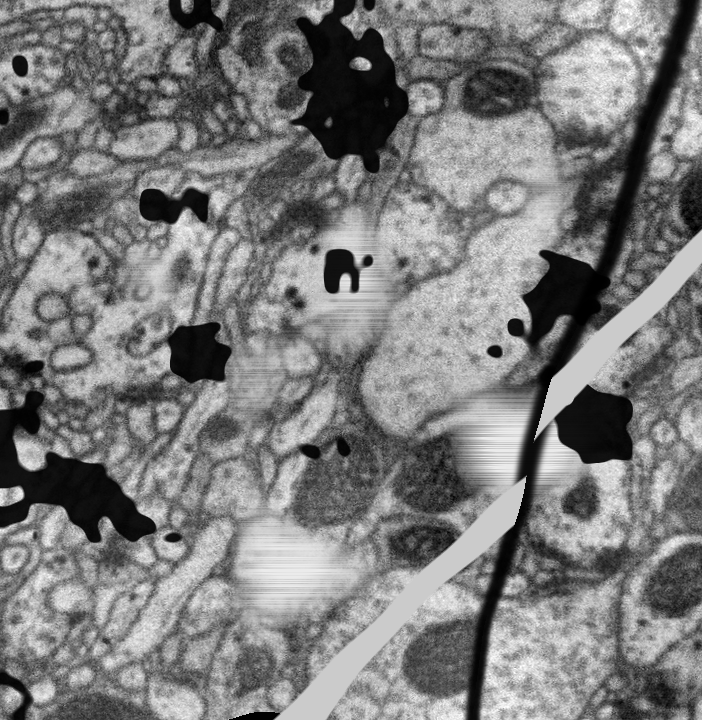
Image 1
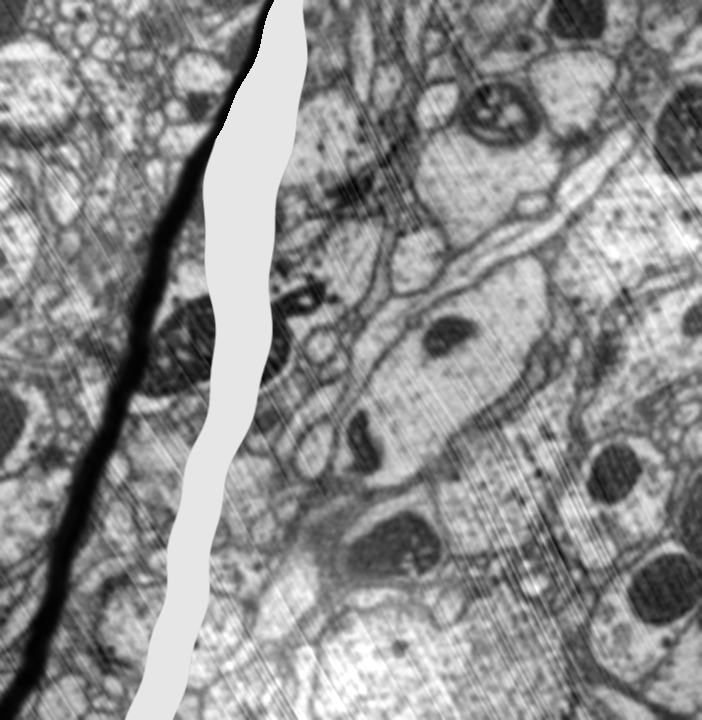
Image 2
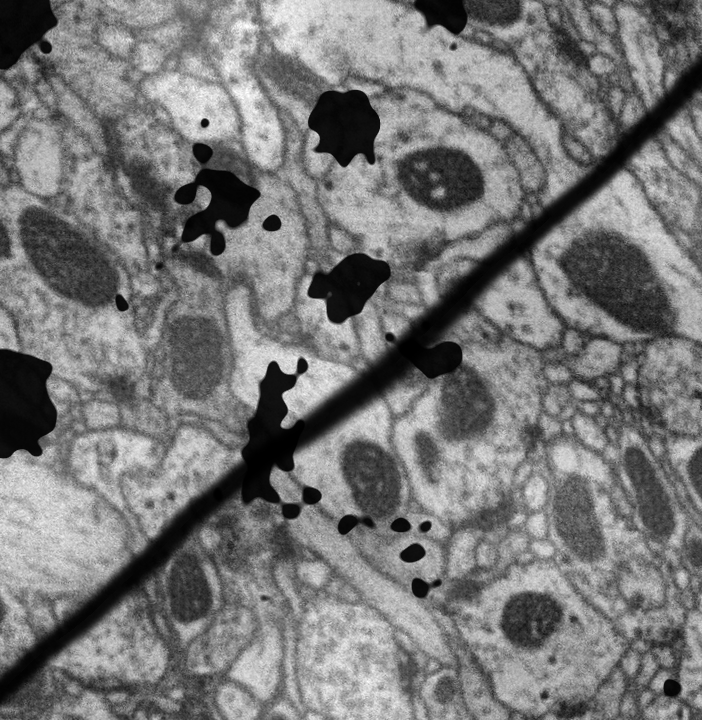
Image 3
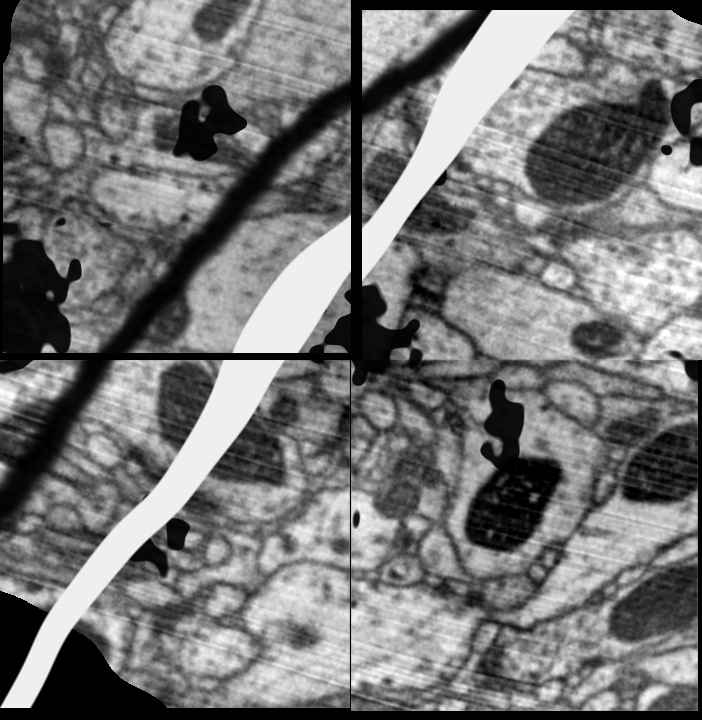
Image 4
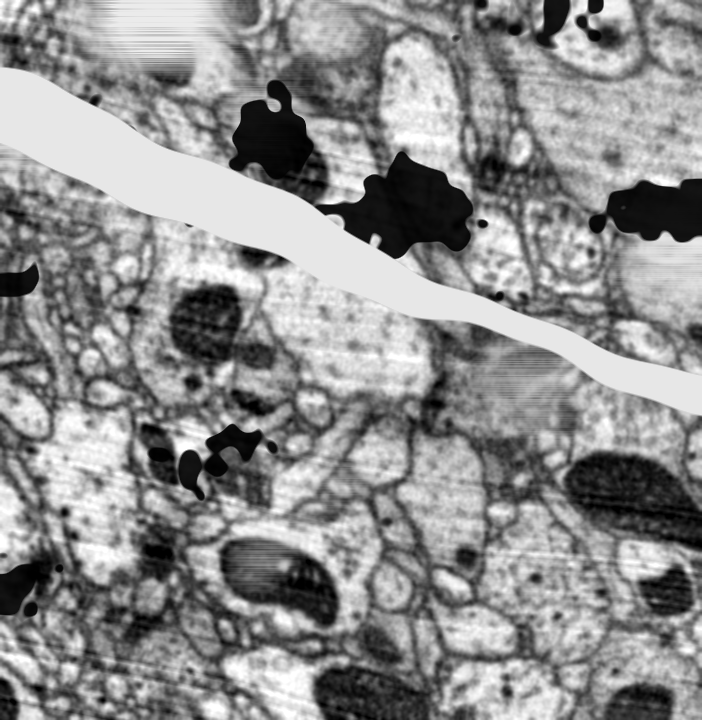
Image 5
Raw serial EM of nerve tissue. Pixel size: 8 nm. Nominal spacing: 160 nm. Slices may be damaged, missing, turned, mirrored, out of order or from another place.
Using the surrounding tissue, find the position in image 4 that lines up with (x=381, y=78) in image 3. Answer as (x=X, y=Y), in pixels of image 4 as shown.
(x=624, y=491)

